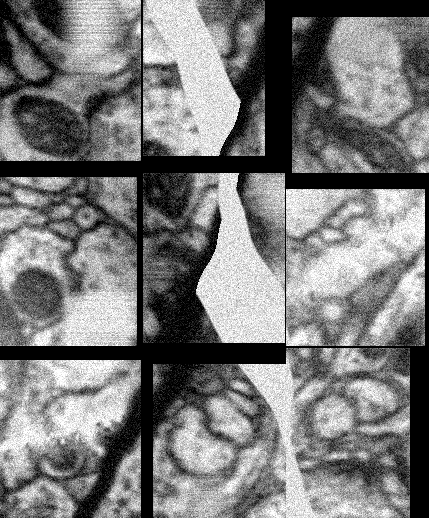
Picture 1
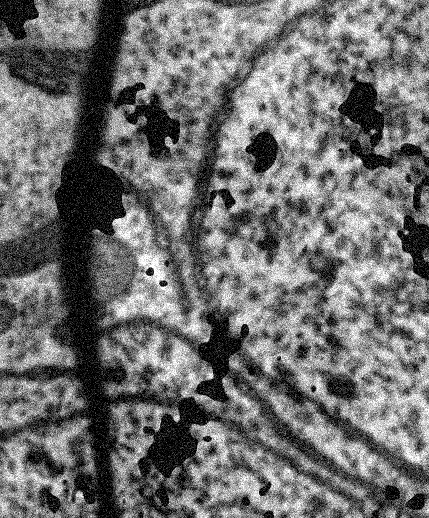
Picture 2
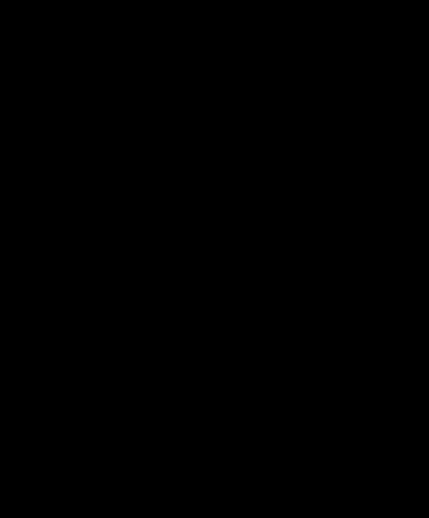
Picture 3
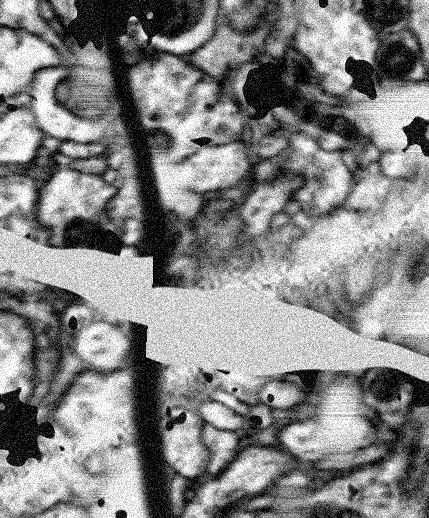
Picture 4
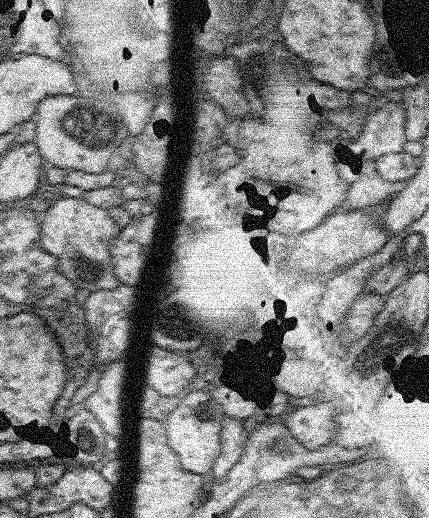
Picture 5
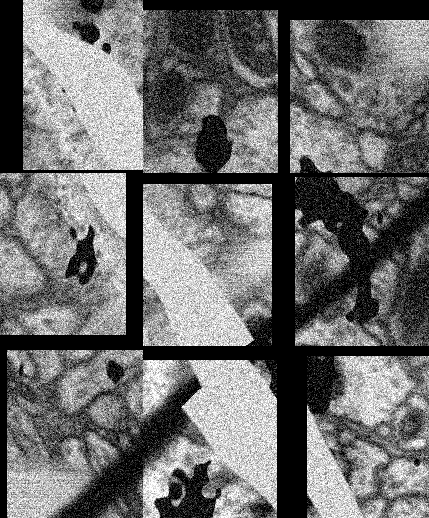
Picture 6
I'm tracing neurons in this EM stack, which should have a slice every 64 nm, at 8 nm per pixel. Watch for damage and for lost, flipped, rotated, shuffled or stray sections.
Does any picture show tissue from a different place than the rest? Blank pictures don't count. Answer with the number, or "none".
2

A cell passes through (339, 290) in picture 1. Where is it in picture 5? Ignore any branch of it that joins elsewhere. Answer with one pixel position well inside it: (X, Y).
(347, 236)

